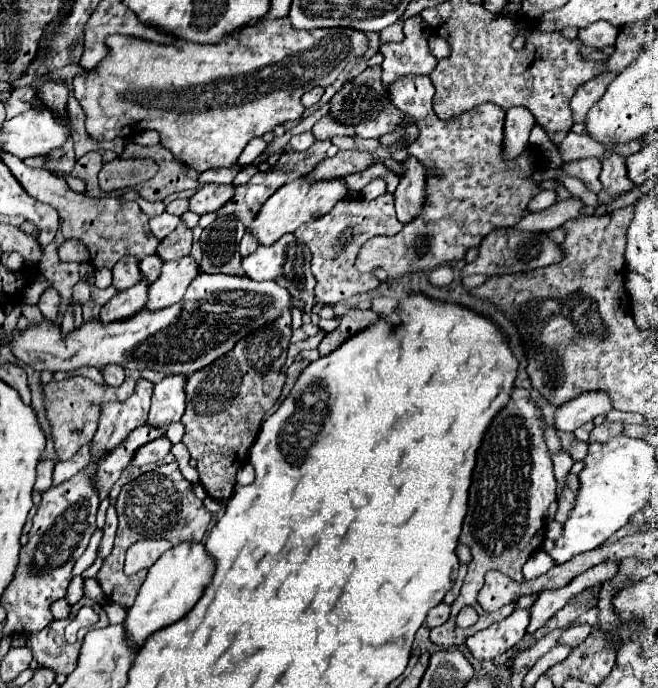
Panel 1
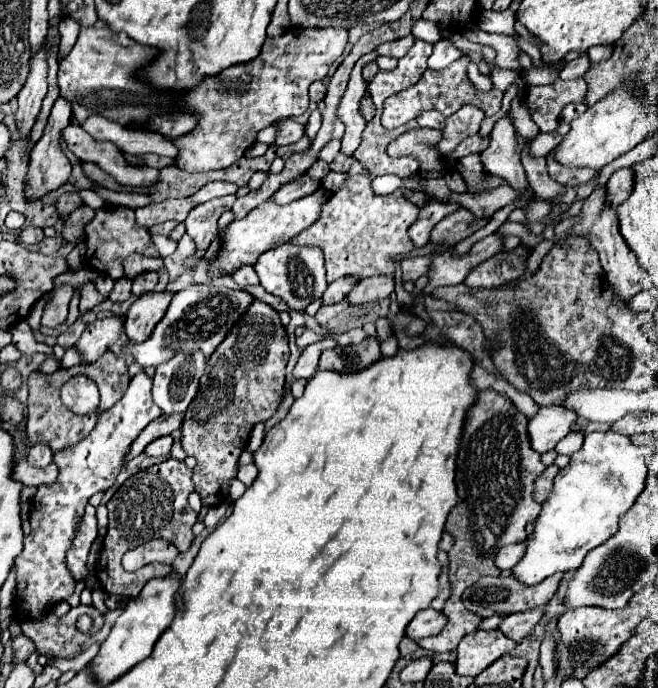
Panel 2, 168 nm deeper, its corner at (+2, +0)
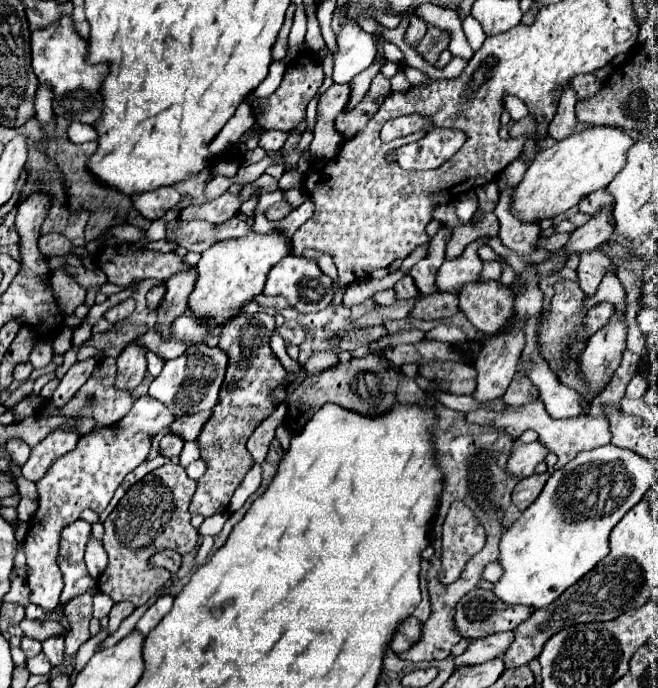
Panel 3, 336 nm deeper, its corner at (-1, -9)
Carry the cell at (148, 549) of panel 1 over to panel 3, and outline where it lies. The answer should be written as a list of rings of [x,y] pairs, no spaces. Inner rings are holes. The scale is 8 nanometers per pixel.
[[[162,550],[162,552],[154,554],[152,564],[154,566],[162,566],[162,568],[170,570],[172,574],[176,574],[178,568],[180,568],[180,564],[182,564],[182,556],[178,552],[174,552],[174,550]]]

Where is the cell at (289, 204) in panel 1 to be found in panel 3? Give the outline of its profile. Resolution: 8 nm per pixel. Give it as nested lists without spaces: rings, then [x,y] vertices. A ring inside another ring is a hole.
[[[254,230],[240,240],[222,240],[208,248],[196,264],[196,284],[188,296],[188,314],[210,328],[224,326],[232,316],[238,316],[242,306],[252,302],[264,290],[268,270],[290,252],[282,232],[256,234]]]

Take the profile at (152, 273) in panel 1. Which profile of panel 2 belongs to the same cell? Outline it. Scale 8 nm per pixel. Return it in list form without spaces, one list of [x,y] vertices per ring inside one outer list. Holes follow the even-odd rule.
[[[145,271],[145,275],[137,275],[137,279],[133,279],[133,293],[139,297],[147,291],[153,291],[155,285],[157,285],[157,273]]]

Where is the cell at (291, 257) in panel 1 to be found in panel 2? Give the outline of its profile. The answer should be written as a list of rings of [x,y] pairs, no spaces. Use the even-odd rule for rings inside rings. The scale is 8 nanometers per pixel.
[[[283,243],[275,249],[265,251],[257,263],[253,265],[261,285],[281,297],[291,309],[305,309],[311,301],[321,299],[323,291],[327,289],[325,281],[325,267],[323,267],[323,251],[317,247],[297,247],[293,243]]]

